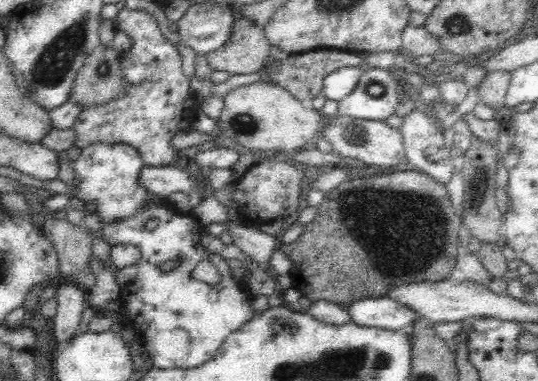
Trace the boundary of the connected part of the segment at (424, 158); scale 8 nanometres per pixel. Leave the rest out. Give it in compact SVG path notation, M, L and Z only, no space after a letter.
M415 109L403 118L399 131L404 140L406 160L446 185L451 180L454 165L450 157L450 149L445 146L444 135L438 129L438 125L430 119L429 115Z

